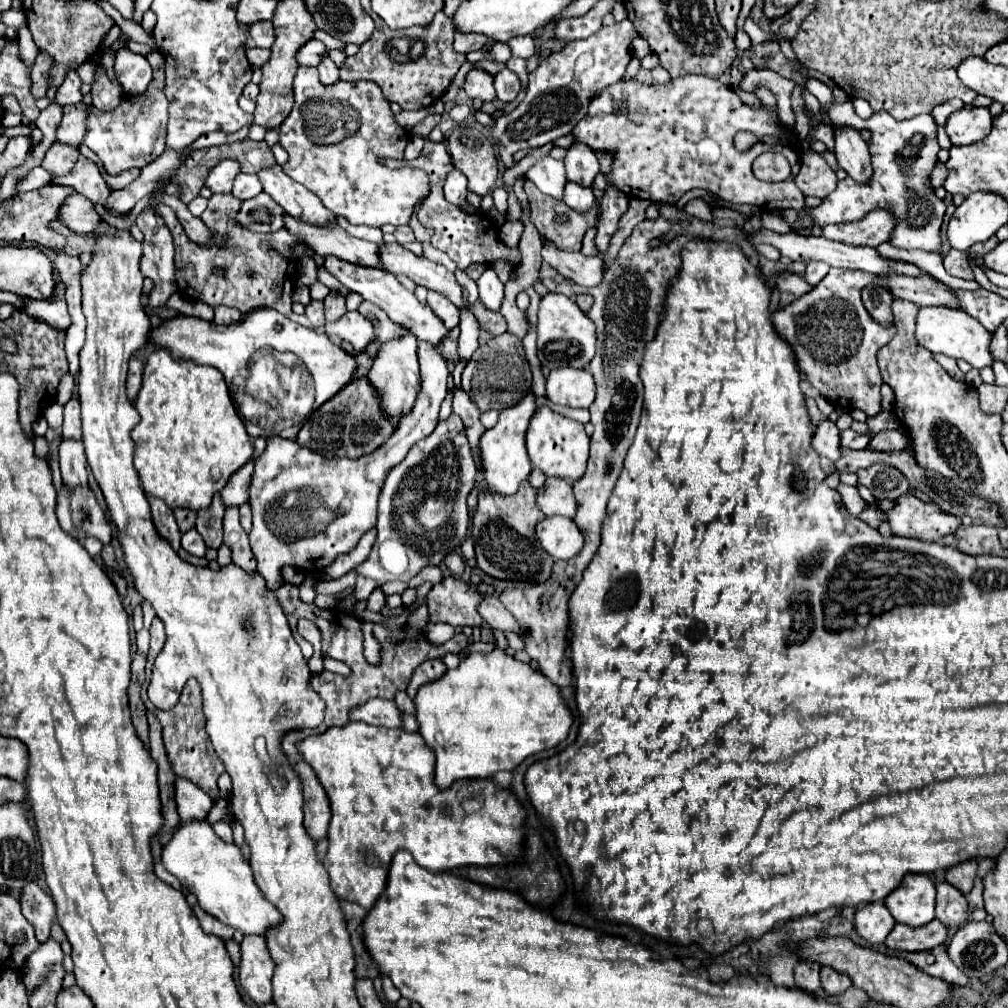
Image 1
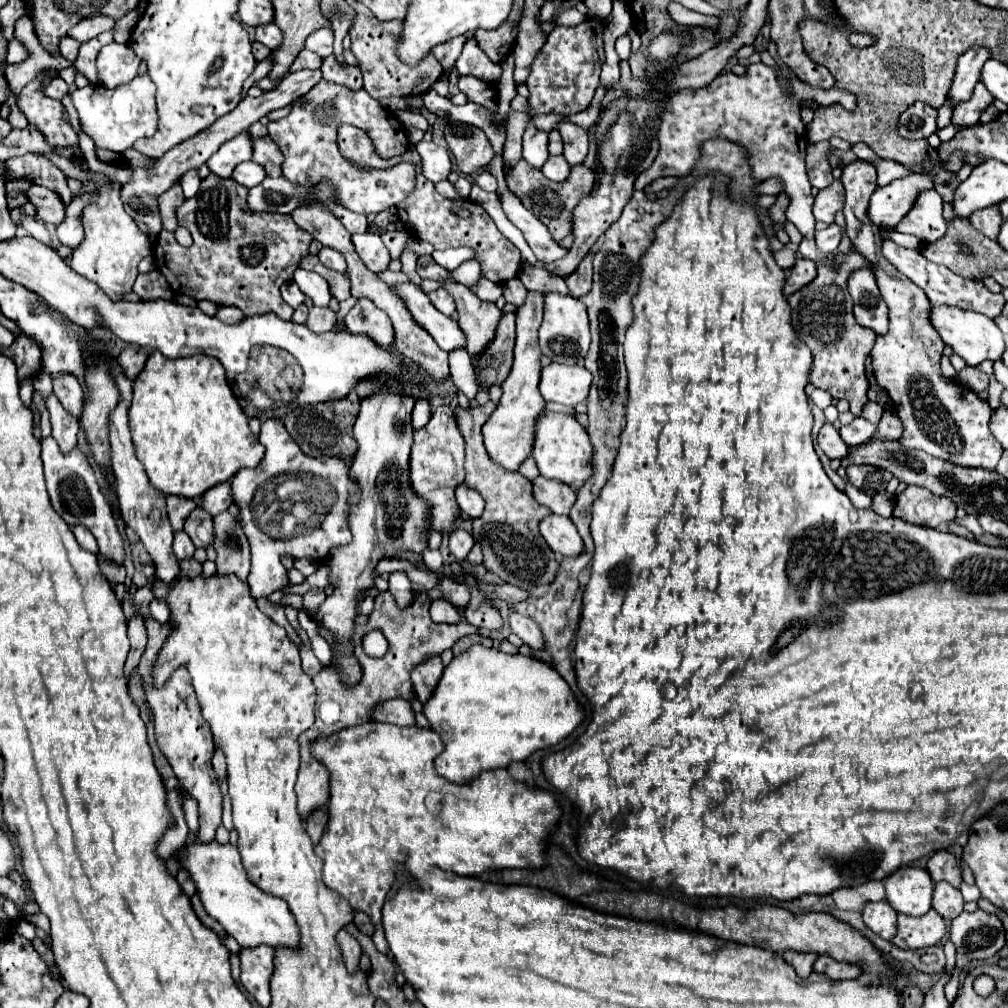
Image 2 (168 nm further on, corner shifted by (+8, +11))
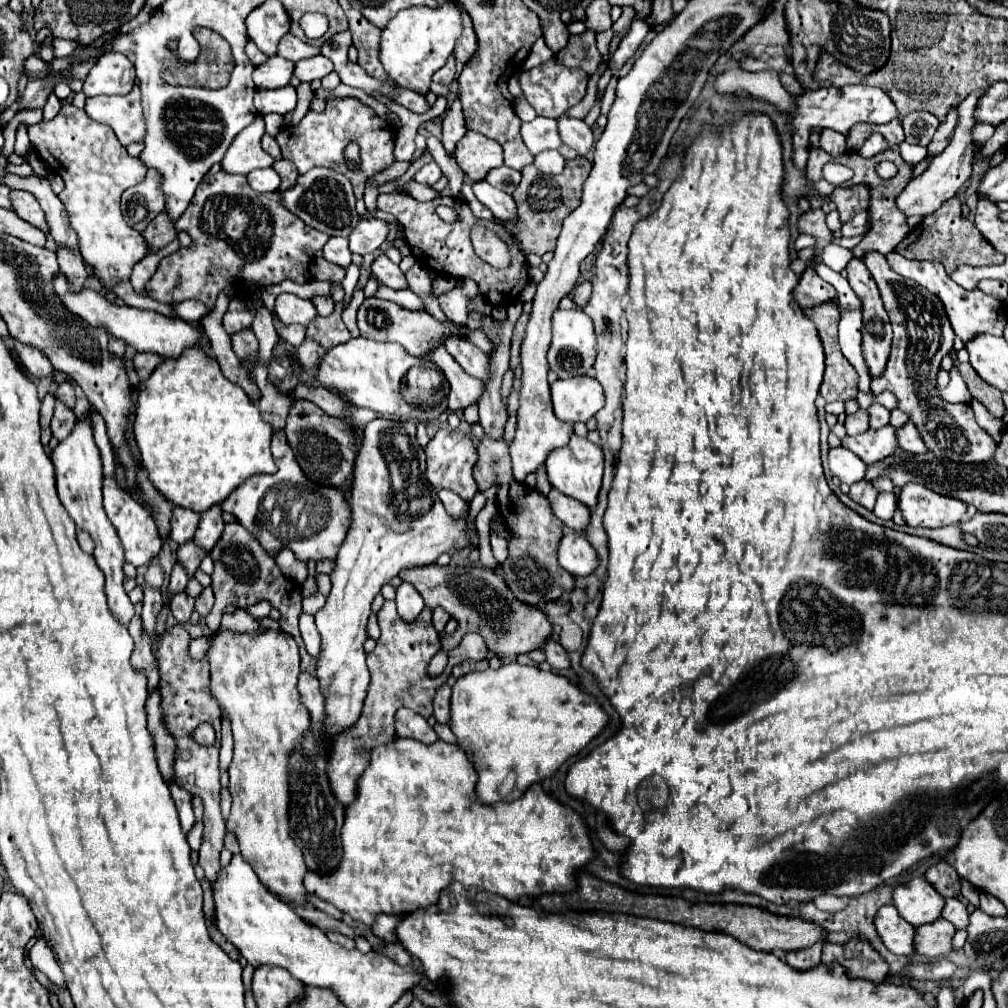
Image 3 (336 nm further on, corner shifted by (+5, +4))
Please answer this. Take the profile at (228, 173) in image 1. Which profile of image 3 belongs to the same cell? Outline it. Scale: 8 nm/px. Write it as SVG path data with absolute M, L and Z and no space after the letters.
M256 115L256 119L246 129L242 129L232 141L230 149L222 159L222 169L226 173L248 175L254 169L272 167L274 159L260 145L262 135L264 135L264 119L262 115Z

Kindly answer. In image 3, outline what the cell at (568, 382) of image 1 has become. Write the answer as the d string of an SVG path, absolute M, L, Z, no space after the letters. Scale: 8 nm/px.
M588 375L566 381L558 379L552 383L552 401L558 419L586 423L604 407L604 391L602 385Z

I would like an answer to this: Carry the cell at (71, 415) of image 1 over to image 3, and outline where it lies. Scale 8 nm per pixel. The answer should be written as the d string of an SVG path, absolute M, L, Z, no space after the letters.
M64 381L58 385L56 389L56 395L62 399L62 403L66 403L68 407L74 407L74 401L76 401L76 395L74 395L74 387L70 381Z

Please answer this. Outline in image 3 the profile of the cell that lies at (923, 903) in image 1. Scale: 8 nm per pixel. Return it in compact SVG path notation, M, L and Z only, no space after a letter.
M918 877L894 889L894 907L908 923L918 927L934 923L934 919L940 917L944 897L938 895L938 891L926 883L926 879Z

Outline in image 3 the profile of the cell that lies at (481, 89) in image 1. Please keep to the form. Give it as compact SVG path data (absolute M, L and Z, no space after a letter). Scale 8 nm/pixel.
M462 11L462 35L460 39L456 41L456 49L454 49L454 57L460 61L460 63L468 63L470 61L470 55L474 55L474 47L478 47L478 39L474 35L474 29L472 29L472 21L468 17L466 11Z

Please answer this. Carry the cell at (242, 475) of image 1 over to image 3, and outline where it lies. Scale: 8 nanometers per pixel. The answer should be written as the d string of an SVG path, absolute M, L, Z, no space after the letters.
M210 507L210 511L204 511L200 515L200 525L198 531L194 535L194 543L206 551L210 551L216 541L220 539L224 529L224 521L222 521L222 509L220 507Z

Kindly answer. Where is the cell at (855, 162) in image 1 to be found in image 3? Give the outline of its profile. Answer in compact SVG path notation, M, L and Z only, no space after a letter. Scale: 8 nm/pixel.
M868 253L864 255L862 261L880 289L884 309L888 311L888 317L894 329L892 353L886 365L886 375L882 375L882 379L872 379L872 385L870 385L872 393L878 395L886 389L892 391L898 397L898 409L910 415L924 443L938 457L948 457L952 461L962 461L962 463L990 461L994 457L996 443L976 423L972 407L968 403L952 405L942 401L936 395L934 377L940 369L942 357L952 349L954 337L956 337L954 329L950 327L942 301L934 293L930 293L926 287L890 271L884 255Z

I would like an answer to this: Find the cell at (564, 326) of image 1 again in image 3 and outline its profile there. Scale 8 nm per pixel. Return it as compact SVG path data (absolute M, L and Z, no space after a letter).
M558 309L552 319L552 343L548 351L550 369L558 375L558 379L570 379L578 375L586 375L596 359L596 335L592 319L582 309L562 311Z

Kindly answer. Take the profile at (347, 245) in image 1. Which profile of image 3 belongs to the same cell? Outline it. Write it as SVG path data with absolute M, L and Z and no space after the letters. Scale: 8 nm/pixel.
M384 243L382 245L382 253L380 257L376 257L374 265L372 265L372 273L380 279L380 283L392 287L392 289L406 289L408 283L406 283L406 277L404 273L400 271L400 267L396 263L392 263L386 255L384 255L384 249L392 247L392 243Z

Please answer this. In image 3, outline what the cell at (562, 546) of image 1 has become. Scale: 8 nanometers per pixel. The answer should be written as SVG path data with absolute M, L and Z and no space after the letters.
M574 531L562 537L558 547L558 561L574 577L592 575L598 567L598 555L586 535Z

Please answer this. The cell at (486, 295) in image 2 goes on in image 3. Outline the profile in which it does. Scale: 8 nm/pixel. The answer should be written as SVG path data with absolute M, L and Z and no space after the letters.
M464 281L464 285L458 285L456 289L446 291L438 297L440 309L444 311L444 315L458 323L458 325L466 325L466 315L468 315L468 299L476 293L478 287L474 287L474 283Z

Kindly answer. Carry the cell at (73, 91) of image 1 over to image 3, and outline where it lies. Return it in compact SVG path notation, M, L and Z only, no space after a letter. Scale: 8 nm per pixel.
M50 95L46 105L44 105L44 109L42 109L44 111L44 119L54 119L58 115L60 107L62 107L62 101L56 95Z

